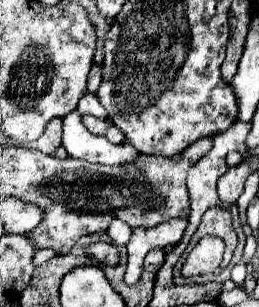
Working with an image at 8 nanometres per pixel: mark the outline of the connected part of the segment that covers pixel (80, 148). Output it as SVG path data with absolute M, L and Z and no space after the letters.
M74 110L64 118L64 132L62 132L62 146L66 148L68 156L80 158L94 164L122 164L132 162L138 158L138 152L130 144L114 146L102 136L94 136L86 130L80 120L80 112Z

